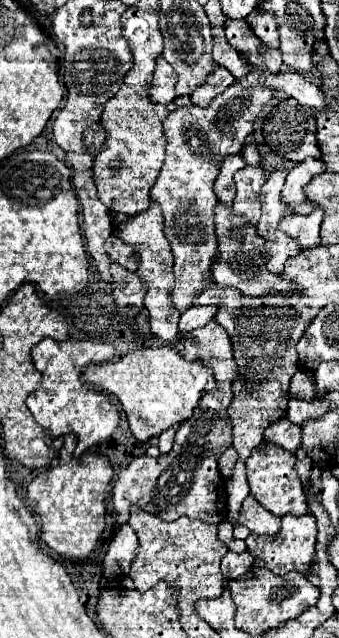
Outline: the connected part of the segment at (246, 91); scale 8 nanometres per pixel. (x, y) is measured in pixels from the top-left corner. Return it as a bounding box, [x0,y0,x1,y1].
[150,66,274,312]

